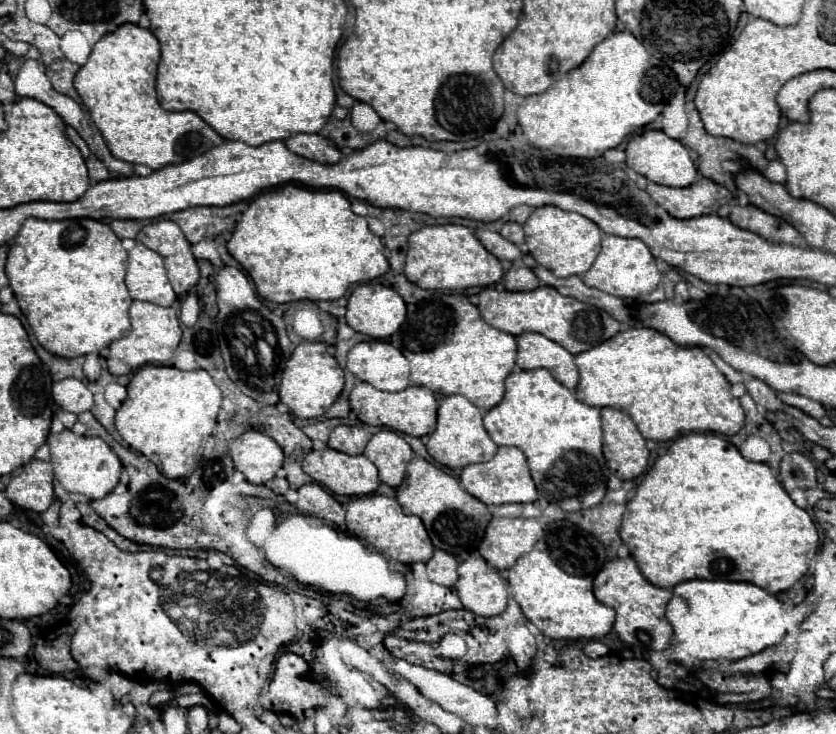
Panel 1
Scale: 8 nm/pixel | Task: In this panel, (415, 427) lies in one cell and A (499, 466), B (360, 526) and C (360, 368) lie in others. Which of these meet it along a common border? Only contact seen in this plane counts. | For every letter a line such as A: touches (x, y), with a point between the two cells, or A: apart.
A: apart
B: apart
C: touches (383, 389)

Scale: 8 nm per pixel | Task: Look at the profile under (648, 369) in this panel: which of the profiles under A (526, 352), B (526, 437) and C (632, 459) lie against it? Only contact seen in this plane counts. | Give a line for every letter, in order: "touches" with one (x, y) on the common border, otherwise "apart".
A: touches (575, 363)
B: touches (583, 401)
C: touches (629, 417)

